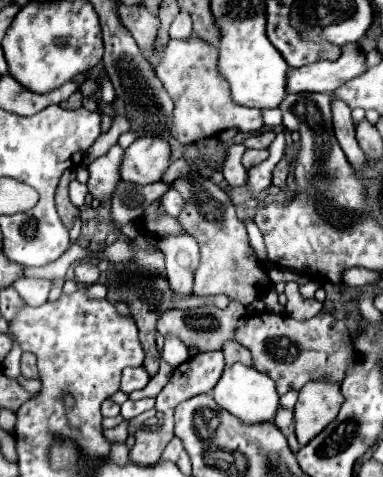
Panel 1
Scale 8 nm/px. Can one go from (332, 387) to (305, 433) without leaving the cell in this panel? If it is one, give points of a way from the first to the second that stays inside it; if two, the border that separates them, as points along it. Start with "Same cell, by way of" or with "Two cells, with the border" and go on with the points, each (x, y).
Same cell, by way of (310, 403)

